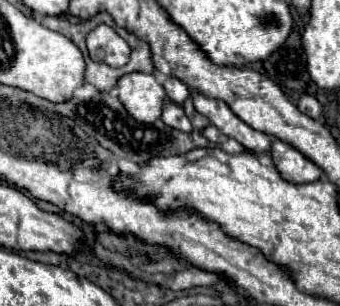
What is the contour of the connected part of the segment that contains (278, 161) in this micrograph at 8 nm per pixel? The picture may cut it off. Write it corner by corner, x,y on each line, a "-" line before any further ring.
279,139
271,143
271,159
279,175
289,183
309,183
319,179
321,175
315,163
307,161
299,151
295,151
293,147
289,147

